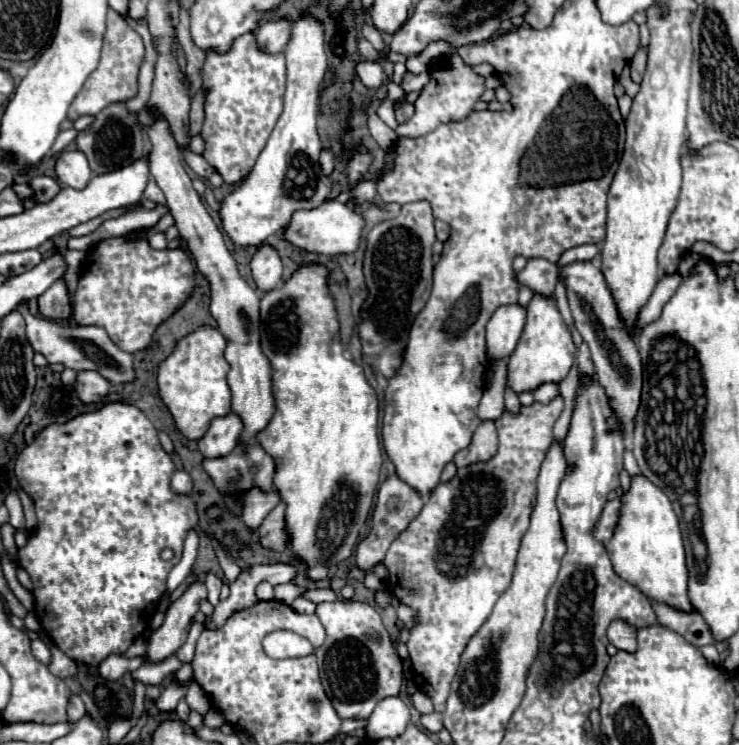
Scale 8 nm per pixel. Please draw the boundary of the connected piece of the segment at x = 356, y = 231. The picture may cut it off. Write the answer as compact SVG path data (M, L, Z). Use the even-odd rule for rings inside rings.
M325 201L315 209L299 209L293 213L289 225L285 227L283 239L289 241L293 247L307 251L307 253L321 253L321 255L341 255L353 253L361 239L361 229L365 221L353 209L339 201Z

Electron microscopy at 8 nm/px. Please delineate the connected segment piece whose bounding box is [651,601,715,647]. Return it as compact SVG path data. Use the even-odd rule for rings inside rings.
M651 601L651 607L659 623L663 623L665 627L671 627L673 631L679 631L679 635L683 635L689 643L695 643L695 647L715 643L711 639L711 633L707 631L707 623L703 623L703 617L697 611L681 611L681 609L663 605L659 601Z

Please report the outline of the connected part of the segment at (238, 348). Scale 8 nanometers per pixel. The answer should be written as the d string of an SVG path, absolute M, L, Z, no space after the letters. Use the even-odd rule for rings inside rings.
M161 115L155 117L155 121L147 127L147 139L151 143L151 149L147 155L149 173L165 193L165 199L167 199L165 207L173 215L175 227L179 229L179 237L185 241L197 271L207 279L211 287L211 315L217 321L217 327L227 341L225 359L231 367L227 375L227 381L233 393L231 411L235 411L243 419L245 429L243 429L241 441L245 441L249 437L255 437L261 429L265 429L275 411L273 393L271 393L271 367L259 345L259 295L255 293L255 289L247 285L245 279L241 279L237 271L237 263L229 253L219 227L207 213L197 191L191 187L191 177L183 167L177 141L165 117Z

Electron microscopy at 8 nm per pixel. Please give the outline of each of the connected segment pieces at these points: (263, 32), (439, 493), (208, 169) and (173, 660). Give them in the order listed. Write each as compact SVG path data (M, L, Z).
M281 17L277 21L269 21L257 27L257 43L259 47L263 47L263 51L279 53L285 49L289 33L291 33L291 21L287 17Z
M557 395L549 403L535 401L533 405L521 405L519 413L509 413L505 409L505 413L495 421L499 433L497 455L489 461L461 467L451 481L439 483L431 491L421 513L407 525L405 531L397 535L387 551L383 563L389 571L387 585L391 593L399 601L419 611L419 623L411 629L407 647L413 669L417 671L415 681L421 681L419 689L423 689L431 697L435 711L445 711L449 687L467 641L485 623L495 601L511 583L519 543L529 527L529 517L535 505L535 481L539 467L553 441L553 425L563 413L563 407L563 397Z
M189 149L183 151L183 159L185 159L185 163L187 163L199 177L203 177L203 179L209 179L211 173L215 171L201 155L195 155L195 153L191 153Z
M169 657L163 663L145 663L131 673L131 679L143 685L159 685L163 679L171 677L181 665L183 663L177 657Z

